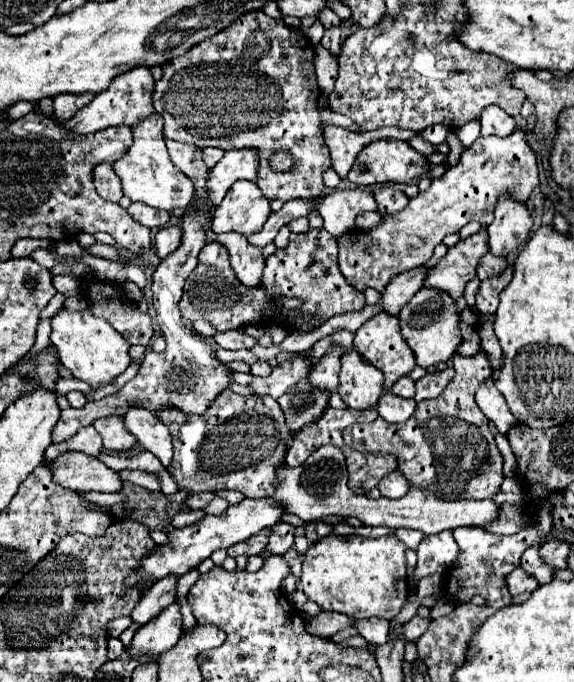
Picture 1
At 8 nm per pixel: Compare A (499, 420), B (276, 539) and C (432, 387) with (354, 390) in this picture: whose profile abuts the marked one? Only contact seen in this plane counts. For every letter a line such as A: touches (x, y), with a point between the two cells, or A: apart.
A: apart
B: apart
C: apart

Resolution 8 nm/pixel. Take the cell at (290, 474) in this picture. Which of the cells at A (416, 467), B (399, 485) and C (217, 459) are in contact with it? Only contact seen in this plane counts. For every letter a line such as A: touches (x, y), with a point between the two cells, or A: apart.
A: touches (448, 500)
B: touches (397, 497)
C: touches (277, 479)

